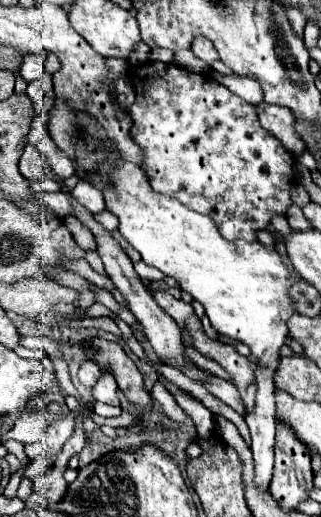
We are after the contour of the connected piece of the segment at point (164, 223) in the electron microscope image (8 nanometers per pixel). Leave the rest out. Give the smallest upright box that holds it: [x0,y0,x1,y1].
[102,164,304,490]

